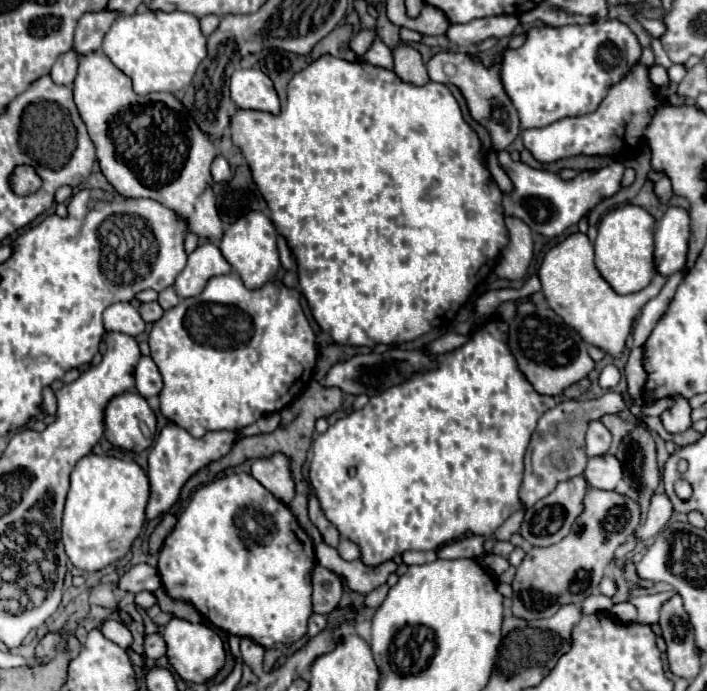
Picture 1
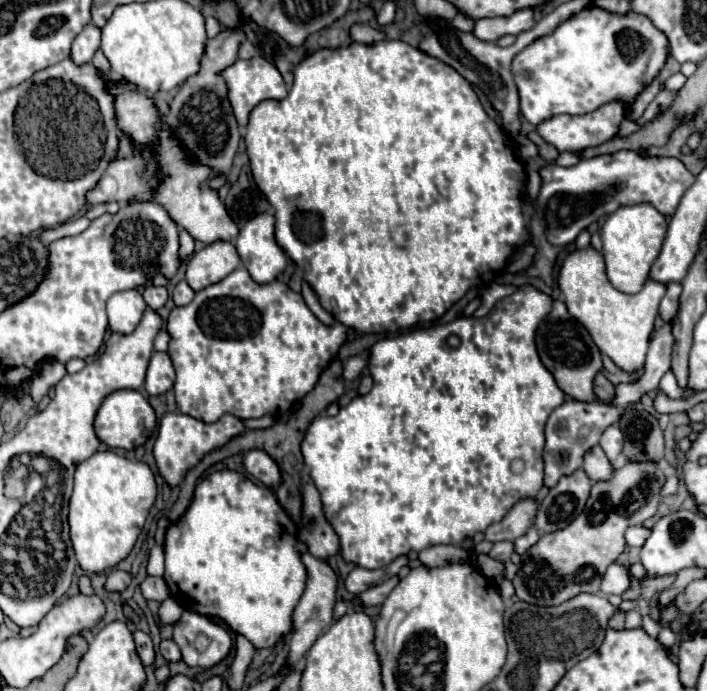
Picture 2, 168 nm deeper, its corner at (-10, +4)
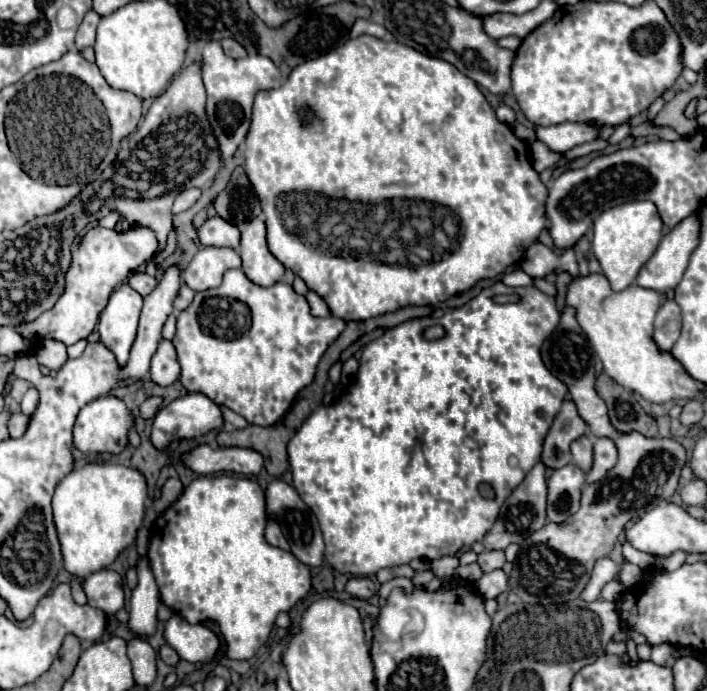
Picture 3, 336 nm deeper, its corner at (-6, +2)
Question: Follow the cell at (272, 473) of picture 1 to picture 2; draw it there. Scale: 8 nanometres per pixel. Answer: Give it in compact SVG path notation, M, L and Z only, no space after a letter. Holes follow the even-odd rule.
M250 450L244 454L244 468L258 478L262 484L266 484L268 488L280 484L282 474L280 468L276 466L276 462L262 450Z

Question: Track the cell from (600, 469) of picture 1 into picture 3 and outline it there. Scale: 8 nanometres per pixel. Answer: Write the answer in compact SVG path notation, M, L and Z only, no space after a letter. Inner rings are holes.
M590 434L572 442L572 462L582 472L588 472L592 466L592 448L594 448L594 444L590 440Z

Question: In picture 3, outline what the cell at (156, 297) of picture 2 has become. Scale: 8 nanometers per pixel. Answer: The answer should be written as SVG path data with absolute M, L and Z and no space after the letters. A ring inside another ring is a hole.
M134 272L134 274L130 274L128 284L130 284L136 292L140 292L142 296L146 296L146 294L150 294L150 292L154 290L156 278L154 278L154 276L148 276L146 272Z

